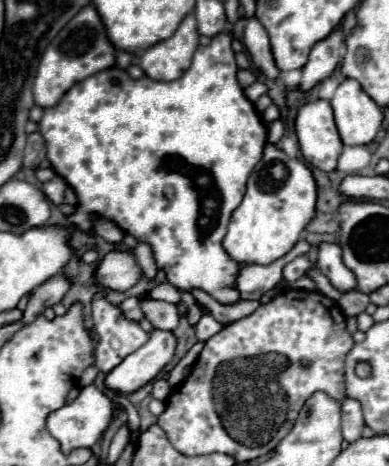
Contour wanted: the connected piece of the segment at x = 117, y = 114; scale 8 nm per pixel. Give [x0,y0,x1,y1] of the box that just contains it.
[38,32,266,304]

